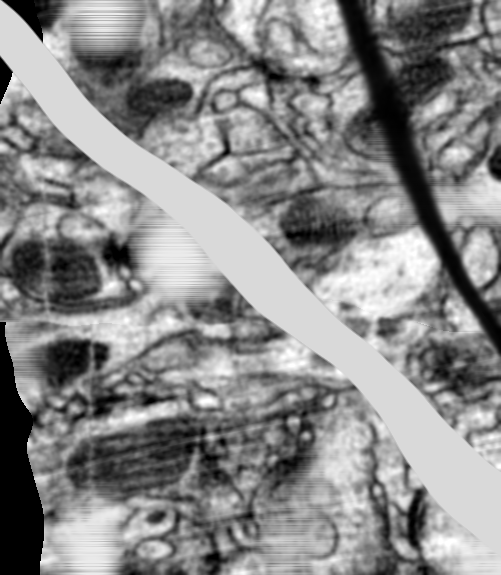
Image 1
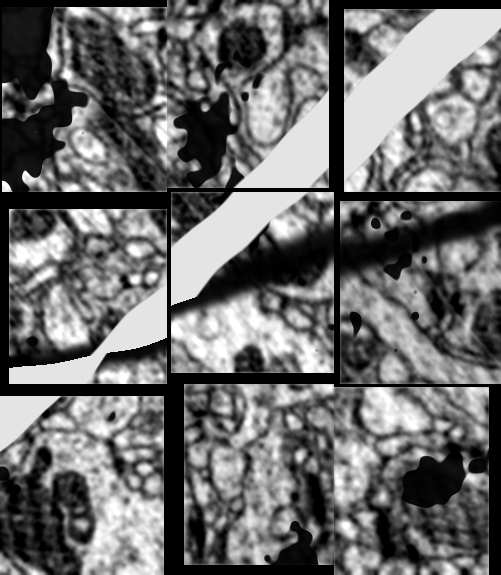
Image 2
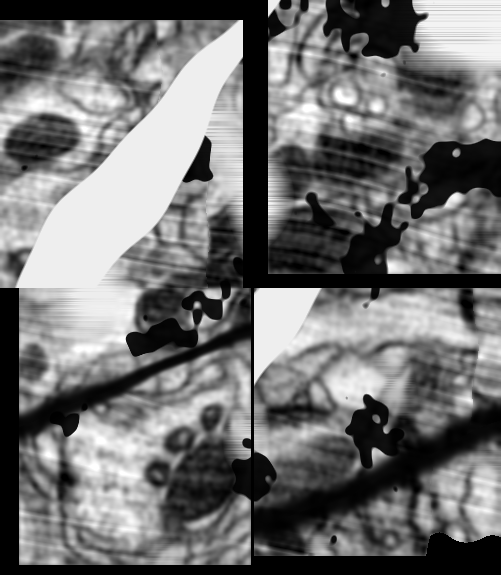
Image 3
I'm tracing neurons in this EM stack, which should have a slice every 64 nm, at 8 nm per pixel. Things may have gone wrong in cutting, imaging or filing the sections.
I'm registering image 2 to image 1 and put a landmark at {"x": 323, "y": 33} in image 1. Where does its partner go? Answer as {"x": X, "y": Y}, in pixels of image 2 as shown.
{"x": 273, "y": 116}

